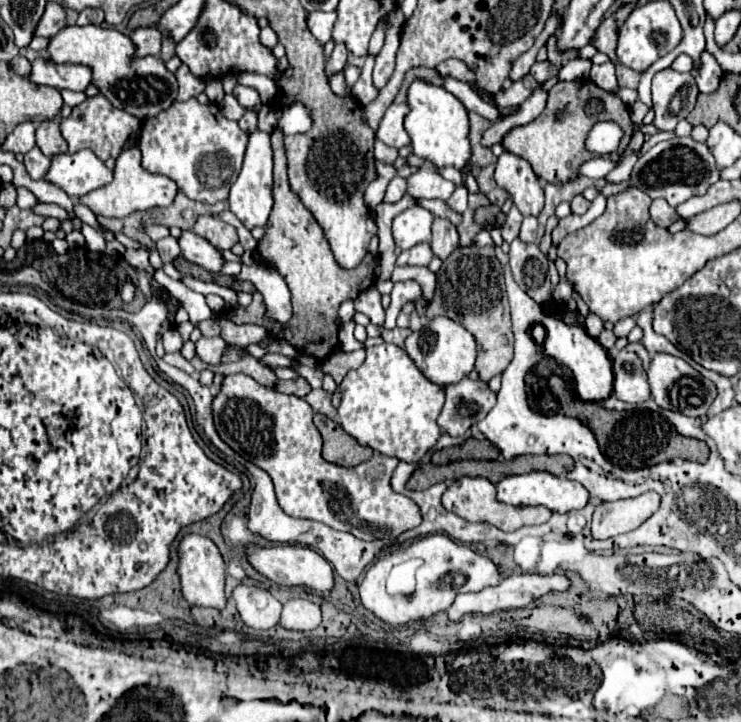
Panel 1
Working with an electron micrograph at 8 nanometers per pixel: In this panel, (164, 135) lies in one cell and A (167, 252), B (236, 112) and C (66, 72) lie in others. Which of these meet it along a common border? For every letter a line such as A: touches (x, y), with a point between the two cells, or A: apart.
A: apart
B: touches (225, 116)
C: apart

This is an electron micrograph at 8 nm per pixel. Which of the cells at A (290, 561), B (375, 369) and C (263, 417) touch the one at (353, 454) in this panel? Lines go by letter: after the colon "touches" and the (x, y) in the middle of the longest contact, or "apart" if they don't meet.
A: apart
B: touches (354, 437)
C: touches (331, 461)

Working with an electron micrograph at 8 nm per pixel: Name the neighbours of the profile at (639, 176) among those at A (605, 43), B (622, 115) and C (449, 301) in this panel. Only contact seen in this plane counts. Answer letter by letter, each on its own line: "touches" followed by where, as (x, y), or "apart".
A: apart
B: apart
C: apart

